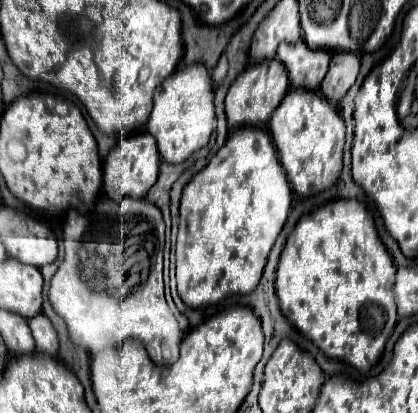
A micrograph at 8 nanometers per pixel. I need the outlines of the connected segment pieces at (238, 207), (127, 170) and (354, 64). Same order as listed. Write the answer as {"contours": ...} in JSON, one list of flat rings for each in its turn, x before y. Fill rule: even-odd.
{"contours":[[[239,128,229,134,225,146,211,162,191,178,181,196,179,234,177,234,177,292,189,308,217,304,231,294,249,294,257,288,265,260,287,220,293,192,269,134,261,128]],[[137,134,129,140,125,140,121,146,117,146,105,164,105,174,103,174,103,184,109,192,117,192,121,196,129,196,129,198,145,198,147,192,151,190,151,186,157,182,157,174,159,174,159,166,161,166,161,156,157,156,157,144,153,140,153,136,145,134]],[[333,52,329,72,321,84,321,94,333,104,341,102,349,92,349,88,353,86,357,74,359,74,359,56,353,56,351,52]]]}

